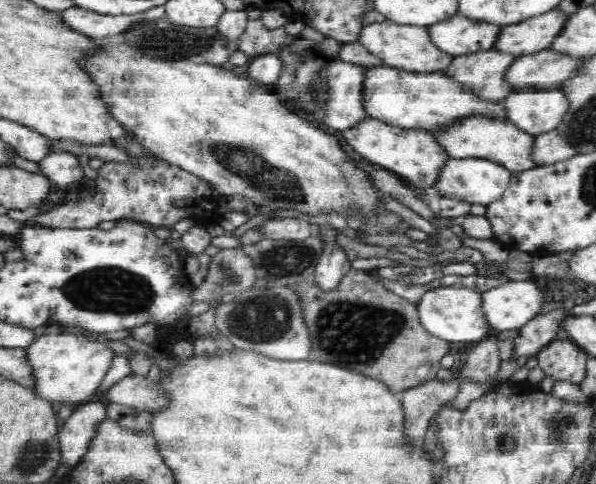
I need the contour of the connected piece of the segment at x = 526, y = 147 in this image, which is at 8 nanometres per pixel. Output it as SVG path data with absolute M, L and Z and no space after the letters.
M470 118L453 125L447 132L436 135L451 158L480 157L503 165L510 172L528 171L546 163L535 160L536 135L520 129L512 122Z

